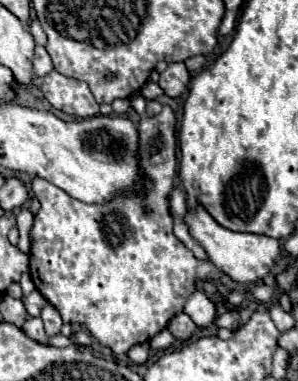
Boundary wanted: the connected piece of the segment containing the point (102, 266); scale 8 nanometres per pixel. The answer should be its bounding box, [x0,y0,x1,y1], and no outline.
[30,105,222,353]

